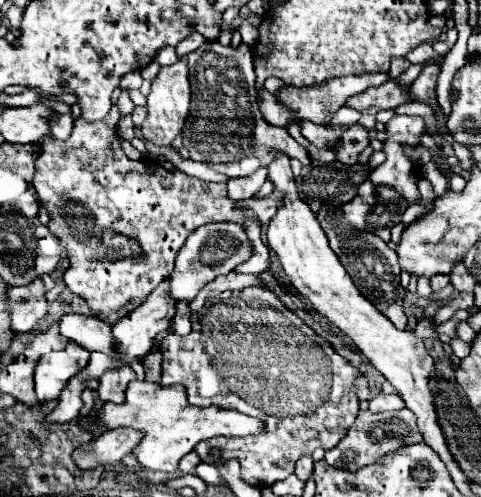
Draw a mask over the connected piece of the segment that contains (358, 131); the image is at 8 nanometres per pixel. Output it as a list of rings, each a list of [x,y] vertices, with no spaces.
[[[354,123],[352,127],[346,129],[346,133],[342,135],[342,139],[340,139],[338,145],[334,147],[336,161],[340,161],[342,165],[356,165],[360,153],[362,153],[368,145],[370,145],[368,131],[366,131],[360,123]]]

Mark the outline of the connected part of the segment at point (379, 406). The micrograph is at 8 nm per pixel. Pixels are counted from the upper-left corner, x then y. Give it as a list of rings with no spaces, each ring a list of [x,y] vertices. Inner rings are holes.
[[[378,395],[370,401],[370,411],[372,413],[380,413],[380,411],[394,411],[394,409],[402,409],[404,401],[402,397],[394,395]]]

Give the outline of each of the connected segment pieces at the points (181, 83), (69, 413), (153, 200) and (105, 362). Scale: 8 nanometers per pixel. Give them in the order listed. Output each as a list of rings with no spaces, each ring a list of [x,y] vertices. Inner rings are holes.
[[[186,57],[178,59],[170,67],[160,67],[158,75],[152,81],[152,89],[148,95],[148,115],[142,123],[142,135],[144,139],[152,141],[158,147],[168,147],[176,135],[180,135],[184,121],[188,117],[190,109],[190,81],[188,81],[188,67],[186,67]]]
[[[74,377],[74,381],[70,381],[70,385],[66,385],[66,389],[62,391],[62,397],[58,401],[58,407],[46,417],[46,423],[66,423],[72,421],[80,409],[82,409],[82,391],[86,387],[82,385],[82,377]]]
[[[116,105],[100,121],[86,121],[84,117],[78,117],[68,141],[54,139],[42,143],[42,155],[36,161],[36,173],[32,179],[42,207],[46,207],[50,213],[48,229],[64,243],[70,255],[70,269],[64,273],[64,283],[74,295],[82,297],[90,305],[94,317],[98,317],[108,325],[116,325],[124,315],[128,315],[138,305],[142,305],[142,301],[158,285],[158,281],[166,279],[166,275],[172,273],[176,253],[184,245],[186,237],[200,225],[212,221],[238,221],[246,225],[248,237],[254,241],[254,257],[250,257],[246,265],[240,265],[236,269],[238,273],[260,275],[268,271],[272,261],[270,261],[268,245],[260,241],[260,221],[252,211],[236,207],[236,203],[226,193],[226,183],[206,185],[206,181],[190,177],[182,171],[172,173],[156,163],[150,165],[146,161],[128,159],[118,141],[118,129],[116,129],[118,119],[120,119],[120,111]],[[102,229],[112,229],[126,237],[138,239],[144,255],[138,261],[130,261],[130,259],[114,261],[110,257],[104,257],[102,261],[94,261],[94,253],[98,253],[98,241],[102,241]]]
[[[92,353],[90,365],[86,367],[86,377],[102,377],[104,371],[112,367],[122,367],[122,365],[130,365],[130,363],[128,361],[110,361],[110,357],[102,353]]]

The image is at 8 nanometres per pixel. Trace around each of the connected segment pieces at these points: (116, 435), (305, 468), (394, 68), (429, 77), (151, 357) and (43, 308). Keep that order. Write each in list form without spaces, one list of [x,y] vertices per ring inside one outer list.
[[[118,427],[108,429],[100,437],[96,437],[92,443],[86,443],[78,449],[74,449],[74,459],[82,469],[96,467],[96,465],[118,465],[122,457],[130,455],[132,449],[140,443],[144,437],[142,431],[132,427]]]
[[[302,457],[296,465],[296,475],[302,479],[302,481],[308,481],[310,475],[312,475],[312,457]]]
[[[394,58],[391,61],[389,75],[392,79],[398,78],[409,66],[411,63],[406,58]]]
[[[426,65],[420,77],[412,83],[410,93],[416,97],[416,101],[428,103],[432,109],[436,105],[436,79],[438,79],[440,67],[438,65]]]
[[[154,349],[152,353],[148,353],[144,359],[142,359],[142,365],[144,365],[144,371],[146,371],[146,381],[150,383],[158,383],[160,381],[160,365],[162,365],[162,355],[160,355],[160,349]]]
[[[36,277],[28,285],[10,287],[10,291],[8,291],[8,305],[10,305],[12,329],[16,333],[30,331],[32,327],[36,327],[38,321],[48,311],[46,287],[44,287],[42,279]]]

